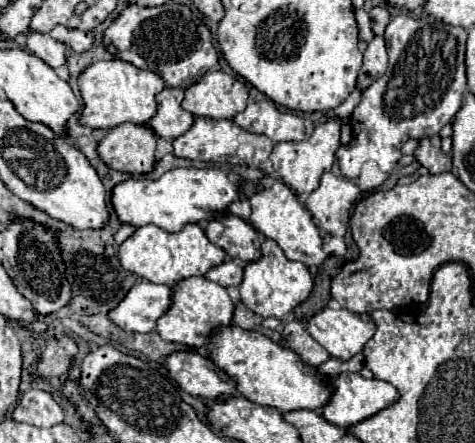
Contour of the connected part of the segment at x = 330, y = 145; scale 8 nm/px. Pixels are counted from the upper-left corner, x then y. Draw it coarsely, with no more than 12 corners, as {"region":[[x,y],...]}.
{"region":[[326,120],[302,142],[278,142],[272,170],[310,194],[340,148],[340,124]]}

